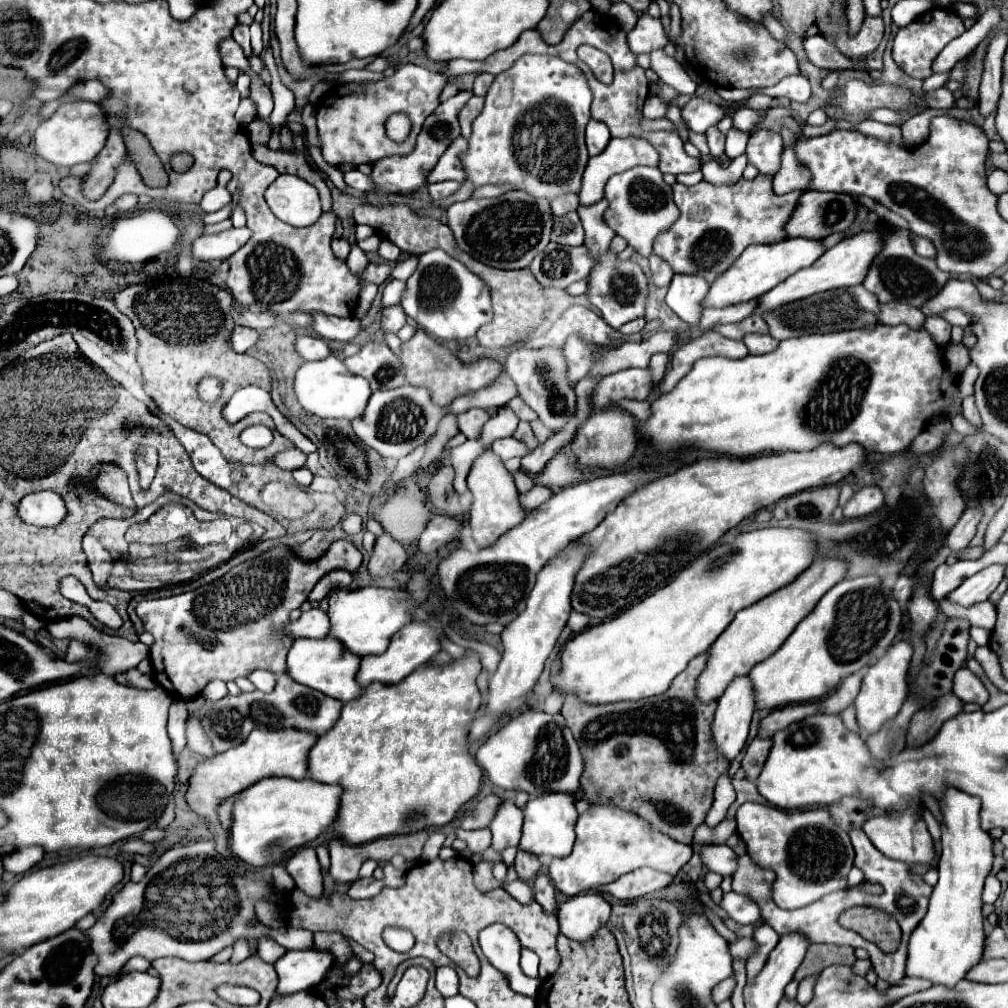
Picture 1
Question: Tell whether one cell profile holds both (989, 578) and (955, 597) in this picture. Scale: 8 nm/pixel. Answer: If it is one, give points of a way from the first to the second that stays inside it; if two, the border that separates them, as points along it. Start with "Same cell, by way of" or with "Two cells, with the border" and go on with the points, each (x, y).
Same cell, by way of (972, 594)

